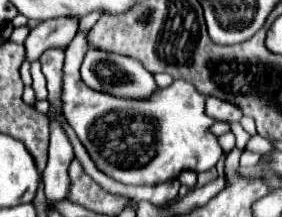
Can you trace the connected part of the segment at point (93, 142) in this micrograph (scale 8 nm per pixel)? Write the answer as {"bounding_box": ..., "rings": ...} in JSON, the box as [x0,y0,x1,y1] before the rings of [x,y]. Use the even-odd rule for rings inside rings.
{"bounding_box":[64,31,222,185],"rings":[[[88,31],[76,33],[65,49],[64,117],[76,131],[96,167],[124,185],[158,185],[178,177],[182,169],[196,173],[214,167],[222,155],[218,137],[206,133],[204,123],[214,123],[204,111],[206,95],[192,83],[176,79],[170,87],[160,89],[156,99],[136,103],[92,91],[80,79],[80,66],[88,49]],[[192,131],[204,131],[192,137]]]}

